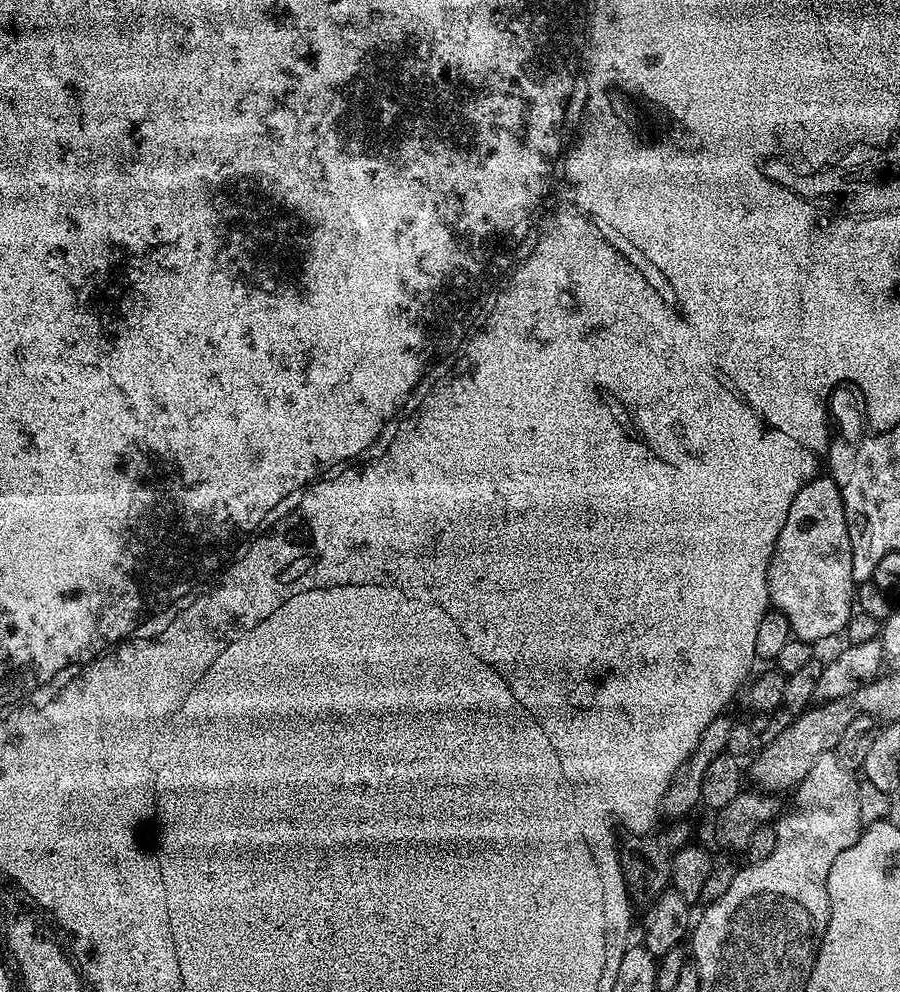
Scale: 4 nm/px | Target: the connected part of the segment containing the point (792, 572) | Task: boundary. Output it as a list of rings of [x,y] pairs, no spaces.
[[[825,474],[806,482],[790,502],[786,526],[778,534],[774,554],[768,559],[768,599],[775,611],[781,612],[792,627],[797,640],[817,642],[840,636],[854,611],[854,581],[852,578],[852,547],[850,530],[846,526],[846,510],[842,502],[840,484]]]

